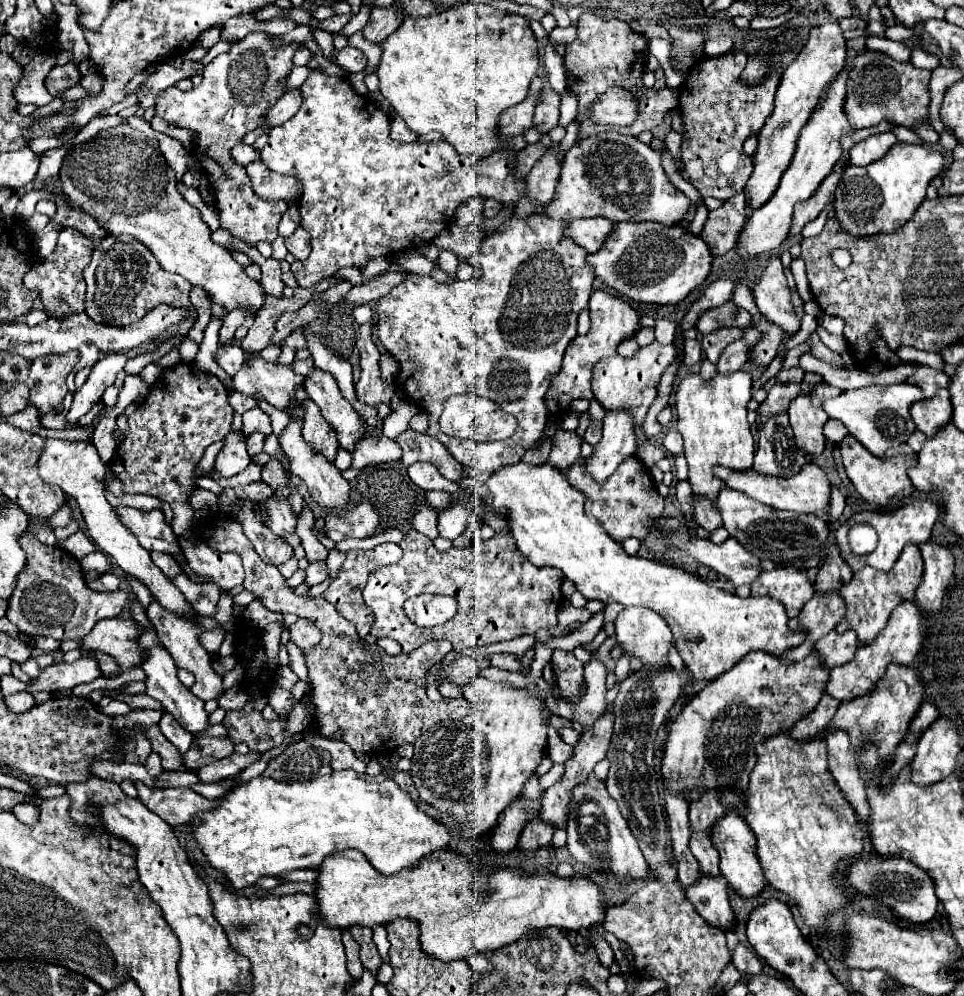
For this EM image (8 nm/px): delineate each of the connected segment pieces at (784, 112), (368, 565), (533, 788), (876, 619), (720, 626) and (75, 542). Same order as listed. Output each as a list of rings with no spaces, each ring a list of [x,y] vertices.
[[[831,23],[831,25],[811,27],[805,47],[783,73],[781,85],[775,95],[773,115],[765,121],[759,133],[759,149],[753,159],[755,171],[747,183],[751,209],[761,207],[761,203],[767,203],[773,197],[773,191],[777,189],[777,183],[781,181],[781,171],[785,171],[785,167],[789,167],[789,159],[793,159],[793,147],[797,145],[797,135],[801,127],[805,127],[809,119],[809,111],[813,111],[821,91],[831,79],[835,79],[843,63],[845,63],[845,39],[839,25]]]
[[[383,543],[383,545],[377,545],[375,549],[369,549],[369,551],[347,551],[345,553],[345,561],[339,569],[339,575],[335,577],[335,581],[321,593],[323,599],[327,599],[329,603],[333,603],[337,607],[337,611],[347,619],[351,621],[355,627],[357,627],[357,633],[359,637],[365,637],[369,633],[372,624],[375,621],[372,610],[365,604],[363,597],[361,597],[361,591],[367,583],[367,577],[373,569],[379,569],[383,565],[389,565],[389,563],[397,563],[401,559],[401,547],[397,543]]]
[[[531,777],[525,787],[523,787],[523,793],[521,793],[525,799],[541,799],[541,787],[539,787],[539,779],[537,777]]]
[[[909,545],[903,549],[899,561],[893,565],[893,569],[889,573],[877,571],[873,567],[863,567],[861,571],[853,573],[851,583],[841,587],[841,591],[839,591],[841,599],[845,601],[847,615],[837,625],[837,629],[839,631],[853,629],[857,633],[859,645],[869,645],[881,633],[881,629],[887,625],[891,611],[899,603],[915,599],[915,591],[921,583],[921,575],[923,575],[923,557],[919,553],[919,547],[915,547],[915,545]]]
[[[523,461],[505,465],[497,473],[491,475],[487,481],[489,491],[493,493],[493,507],[509,507],[509,523],[511,533],[515,537],[517,549],[533,563],[533,565],[551,565],[563,571],[563,575],[577,587],[579,593],[583,593],[587,599],[597,599],[605,605],[609,603],[621,603],[625,607],[645,607],[655,613],[659,613],[669,629],[673,631],[673,641],[683,657],[689,673],[697,681],[713,681],[721,673],[729,671],[735,663],[739,663],[741,657],[745,657],[751,651],[769,651],[771,655],[783,655],[787,649],[797,647],[805,633],[795,633],[787,625],[787,613],[783,605],[769,597],[747,597],[741,599],[737,595],[731,595],[723,589],[707,585],[703,579],[663,563],[631,557],[623,551],[623,547],[613,541],[597,523],[595,517],[585,515],[585,495],[577,491],[571,483],[567,483],[567,477],[557,471],[551,465],[525,465]]]
[[[83,531],[73,533],[69,539],[61,541],[59,547],[63,547],[63,549],[69,551],[69,553],[73,553],[77,559],[81,559],[83,555],[87,555],[87,553],[91,553],[91,551],[97,551],[97,547],[91,543],[91,539],[89,539]]]

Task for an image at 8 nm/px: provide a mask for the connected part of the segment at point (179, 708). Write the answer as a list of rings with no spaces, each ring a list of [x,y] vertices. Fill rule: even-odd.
[[[133,599],[133,607],[131,607],[131,613],[133,613],[133,619],[147,627],[147,631],[141,635],[141,647],[147,651],[147,661],[143,663],[143,671],[147,675],[145,679],[145,685],[147,685],[147,695],[151,695],[153,699],[157,699],[161,705],[163,705],[163,711],[171,713],[175,717],[175,721],[185,729],[189,731],[191,735],[199,735],[201,731],[205,731],[209,727],[209,713],[205,711],[203,707],[203,701],[199,697],[195,697],[179,679],[177,679],[177,667],[173,663],[173,657],[165,651],[165,647],[159,643],[157,635],[155,635],[155,629],[153,625],[149,623],[145,611],[141,609],[141,605],[137,603],[137,599]]]

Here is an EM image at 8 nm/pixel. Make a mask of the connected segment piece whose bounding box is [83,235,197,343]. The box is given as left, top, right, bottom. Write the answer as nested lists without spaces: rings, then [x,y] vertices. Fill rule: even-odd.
[[[109,235],[109,239],[113,241],[109,243],[101,241],[93,249],[93,259],[83,271],[83,277],[87,283],[85,313],[95,323],[123,327],[123,325],[143,319],[153,307],[161,303],[171,305],[171,307],[185,307],[187,315],[183,323],[165,331],[165,335],[161,335],[161,343],[165,343],[167,339],[175,335],[187,335],[197,319],[197,313],[189,311],[191,283],[181,279],[179,275],[169,275],[167,271],[163,271],[163,267],[157,263],[157,259],[151,255],[151,251],[143,243],[137,243],[135,239],[129,239],[127,235],[117,235],[117,237]]]

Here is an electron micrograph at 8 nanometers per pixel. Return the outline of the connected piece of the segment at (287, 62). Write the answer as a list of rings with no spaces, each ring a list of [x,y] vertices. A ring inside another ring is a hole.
[[[251,33],[243,41],[235,43],[227,53],[217,55],[203,71],[203,83],[191,91],[169,87],[155,99],[155,115],[169,121],[181,123],[183,127],[199,135],[197,155],[203,169],[215,179],[215,199],[219,211],[219,227],[241,239],[245,245],[255,247],[259,241],[273,243],[277,239],[277,223],[287,209],[283,201],[265,201],[255,195],[247,171],[237,165],[231,157],[231,147],[241,143],[243,135],[263,125],[269,107],[285,93],[283,83],[289,75],[295,49],[283,45],[281,49],[271,47],[267,33]]]

